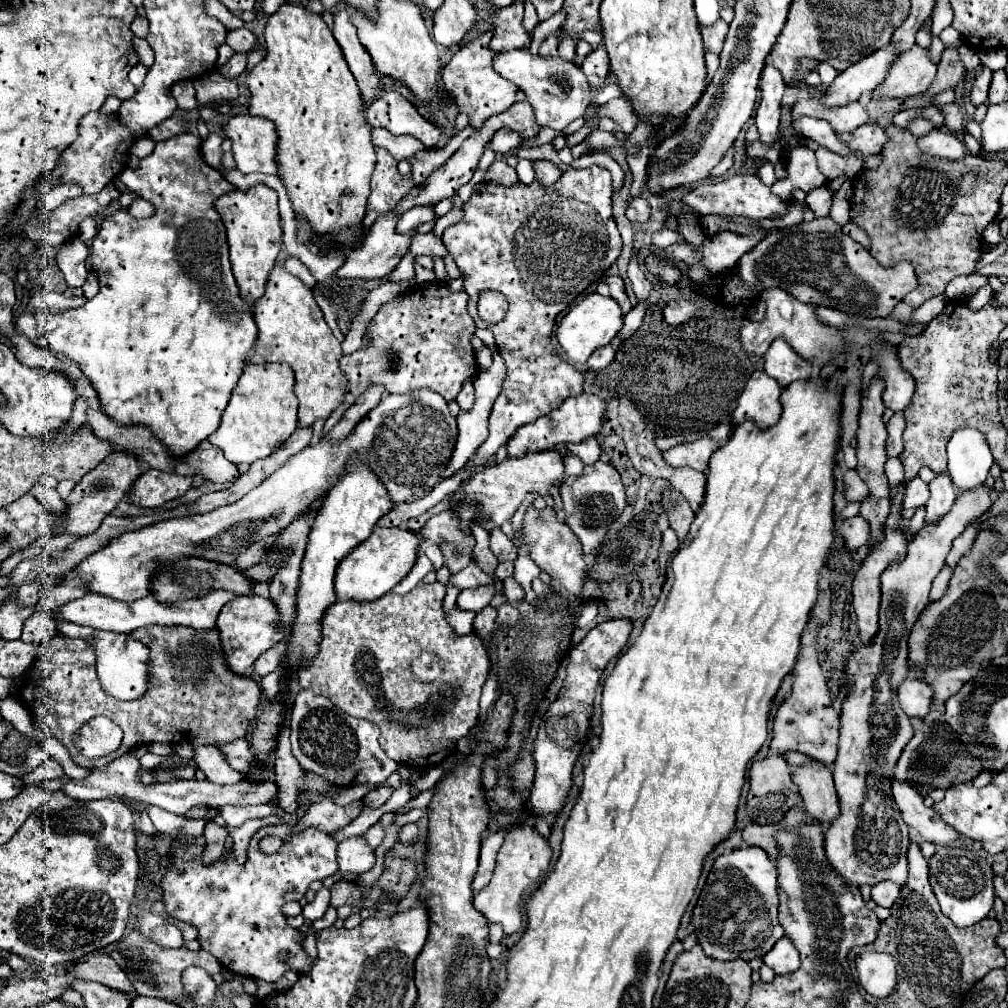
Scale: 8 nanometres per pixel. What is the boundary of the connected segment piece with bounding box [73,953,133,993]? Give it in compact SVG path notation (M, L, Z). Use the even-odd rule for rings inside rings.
M105 953L93 955L91 959L87 959L83 963L77 963L73 967L73 973L79 979L99 981L99 983L105 983L111 989L117 989L117 991L123 991L123 993L133 991L133 985L127 979L127 975L119 969L119 965L113 961L113 957L105 955Z

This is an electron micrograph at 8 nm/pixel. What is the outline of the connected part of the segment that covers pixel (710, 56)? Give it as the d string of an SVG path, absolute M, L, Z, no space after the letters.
M707 52L705 54L705 65L707 69L707 80L708 83L711 82L713 75L715 74L716 70L718 69L720 64L719 55Z

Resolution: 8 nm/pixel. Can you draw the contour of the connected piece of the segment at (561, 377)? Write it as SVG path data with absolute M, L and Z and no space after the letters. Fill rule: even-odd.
M593 165L589 169L569 169L559 179L559 191L555 187L543 187L539 181L533 181L531 185L517 183L513 187L503 187L495 183L481 183L479 187L473 187L469 203L465 203L465 217L459 225L451 225L443 233L443 243L447 251L453 255L459 271L465 273L465 285L467 291L469 315L473 317L475 325L481 329L489 329L495 335L499 353L507 365L507 377L503 381L503 393L495 399L491 417L489 417L489 437L485 443L477 449L475 457L461 469L461 473L455 473L455 477L447 477L441 483L433 487L431 493L427 493L423 499L415 499L409 503L395 505L391 513L387 513L379 525L381 527L405 527L409 519L423 515L427 509L437 505L447 495L455 493L465 481L469 481L475 469L487 465L495 451L505 445L505 441L515 433L517 427L537 421L541 415L547 415L551 409L557 409L567 397L575 397L583 393L583 375L573 369L573 365L565 363L561 357L557 357L557 349L551 343L551 333L555 325L555 317L567 309L591 283L599 281L605 271L617 261L621 253L621 237L611 213L611 173L599 165ZM483 289L499 291L507 295L509 299L509 311L507 317L497 325L487 325L477 315L477 295Z

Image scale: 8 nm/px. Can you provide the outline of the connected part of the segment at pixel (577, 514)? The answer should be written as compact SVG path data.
M597 461L595 465L585 465L585 471L579 477L567 477L563 481L561 499L563 499L563 511L567 515L567 525L579 537L585 557L591 561L597 555L597 549L601 547L607 535L607 529L623 513L625 487L621 483L621 477L617 469L609 463Z

